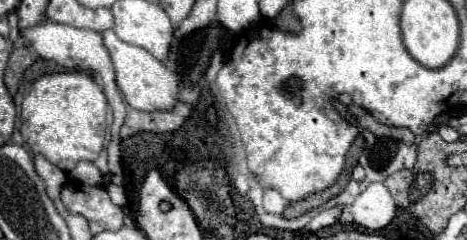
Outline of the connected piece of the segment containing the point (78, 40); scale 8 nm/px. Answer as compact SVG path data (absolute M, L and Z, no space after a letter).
M41 21L29 29L25 29L21 33L23 37L23 43L29 47L29 49L35 49L38 57L41 59L47 59L47 61L55 61L57 65L69 69L69 71L93 71L101 77L101 83L103 83L103 89L105 89L105 95L107 95L107 101L115 113L115 121L113 121L113 127L111 127L111 141L107 145L107 151L109 151L109 171L111 173L121 173L121 161L119 161L119 129L123 125L123 119L125 119L125 103L123 103L123 97L121 93L117 91L117 83L115 83L115 75L113 75L113 65L109 63L109 53L105 51L103 43L101 43L101 33L97 31L91 31L91 29L77 29L77 27L71 27L71 25L61 25L61 23L53 23L53 21Z

